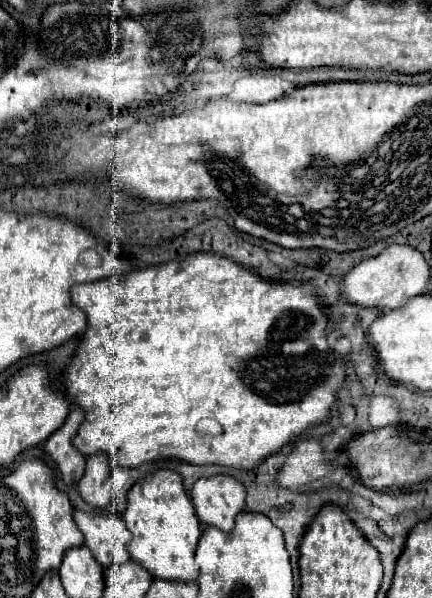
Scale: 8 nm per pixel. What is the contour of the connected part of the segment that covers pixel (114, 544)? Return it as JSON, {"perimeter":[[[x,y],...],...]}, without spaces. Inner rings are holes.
{"perimeter":[[[76,511],[74,523],[84,535],[84,545],[104,569],[130,561],[126,545],[132,535],[118,515]]]}

